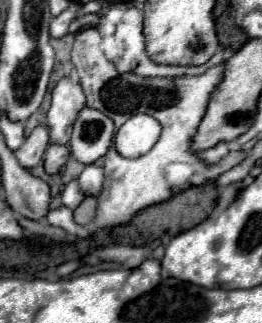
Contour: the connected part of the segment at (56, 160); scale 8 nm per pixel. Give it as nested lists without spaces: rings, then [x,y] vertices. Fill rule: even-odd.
[[[59,144],[49,146],[47,152],[45,152],[45,170],[47,170],[49,174],[59,172],[61,166],[67,162],[67,156],[69,156],[67,146],[59,146]]]

